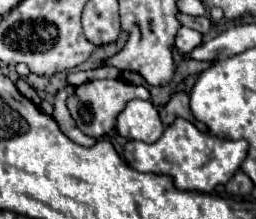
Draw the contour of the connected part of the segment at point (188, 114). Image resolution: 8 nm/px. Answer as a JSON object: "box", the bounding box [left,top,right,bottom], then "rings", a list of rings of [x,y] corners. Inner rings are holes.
{"box":[160,92,208,132],"rings":[[[174,92],[172,98],[168,100],[168,104],[166,104],[166,106],[162,108],[162,112],[160,112],[160,118],[162,118],[164,124],[172,124],[178,116],[190,120],[198,130],[208,132],[208,128],[206,128],[200,120],[194,118],[194,114],[192,114],[192,110],[190,110],[190,106],[188,106],[188,94],[186,94],[186,92]]]}

